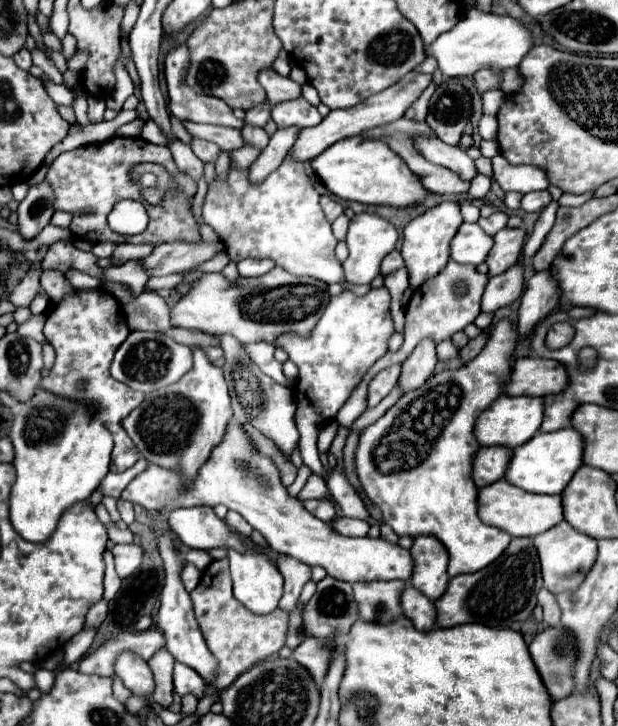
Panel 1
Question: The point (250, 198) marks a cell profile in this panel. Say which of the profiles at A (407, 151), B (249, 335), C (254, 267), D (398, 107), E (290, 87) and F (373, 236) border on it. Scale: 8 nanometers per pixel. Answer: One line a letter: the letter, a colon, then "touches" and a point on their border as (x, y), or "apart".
A: apart
B: touches (301, 276)
C: touches (258, 258)
D: touches (295, 159)
E: apart
F: touches (342, 271)

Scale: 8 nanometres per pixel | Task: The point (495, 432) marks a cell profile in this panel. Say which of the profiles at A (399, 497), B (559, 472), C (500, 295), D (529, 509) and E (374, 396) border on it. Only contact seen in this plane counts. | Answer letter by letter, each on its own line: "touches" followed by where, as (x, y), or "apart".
A: touches (478, 418)
B: touches (526, 441)
C: apart
D: apart
E: apart

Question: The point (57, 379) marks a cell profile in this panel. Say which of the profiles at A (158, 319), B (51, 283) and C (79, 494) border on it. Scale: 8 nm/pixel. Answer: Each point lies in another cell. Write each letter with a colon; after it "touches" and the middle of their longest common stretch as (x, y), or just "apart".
A: touches (120, 305)
B: touches (63, 299)
C: touches (91, 419)

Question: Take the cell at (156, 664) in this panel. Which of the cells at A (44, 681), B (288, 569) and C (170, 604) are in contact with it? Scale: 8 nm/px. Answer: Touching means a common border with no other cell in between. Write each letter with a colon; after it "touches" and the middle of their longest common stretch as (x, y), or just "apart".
A: apart
B: apart
C: touches (170, 654)

